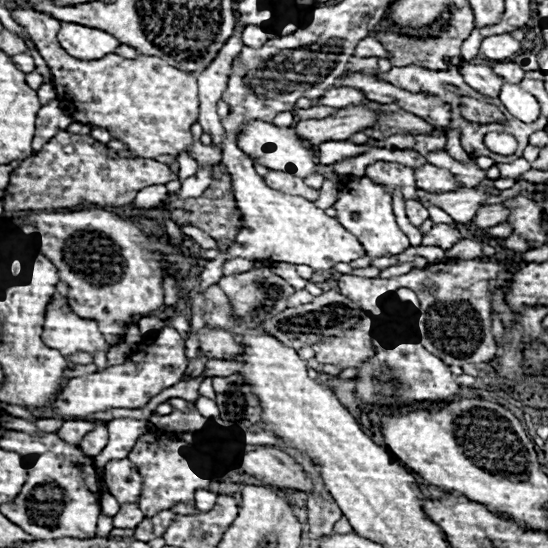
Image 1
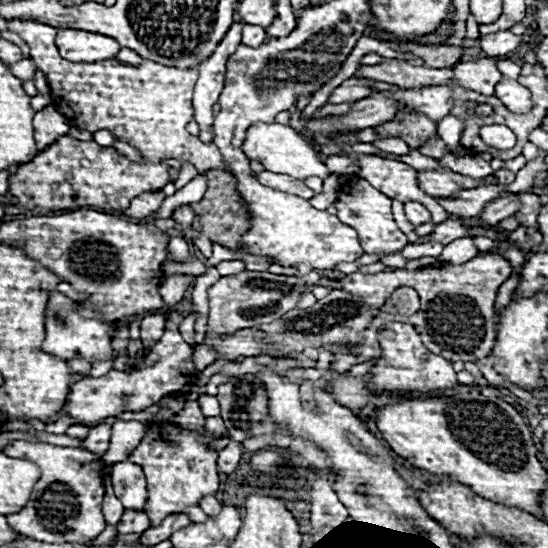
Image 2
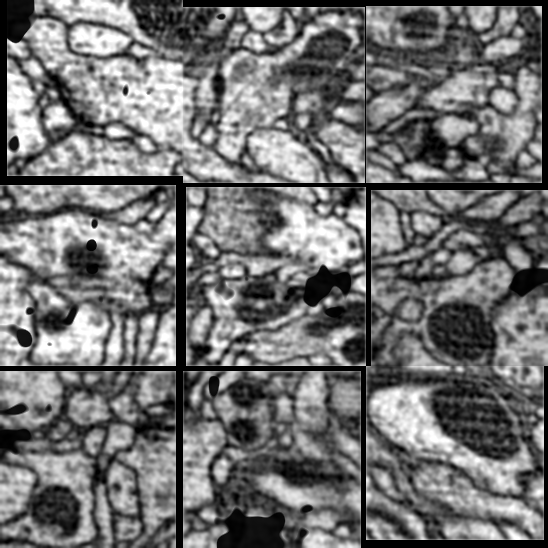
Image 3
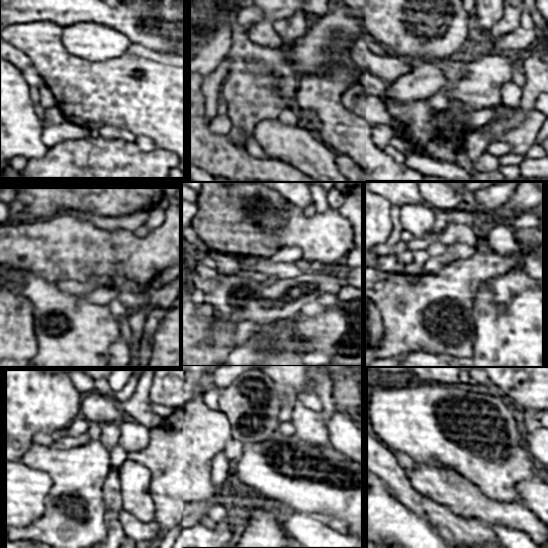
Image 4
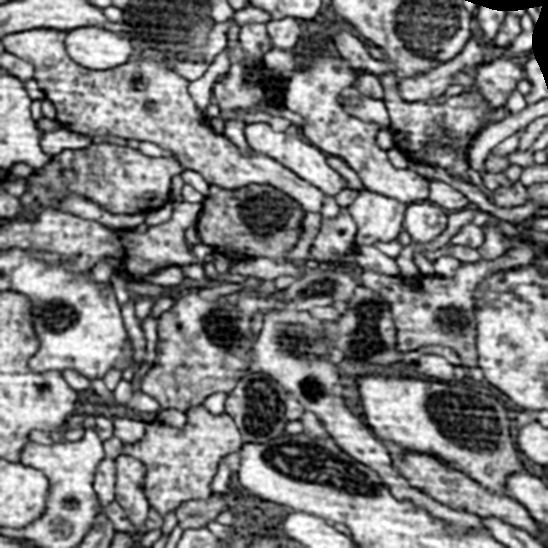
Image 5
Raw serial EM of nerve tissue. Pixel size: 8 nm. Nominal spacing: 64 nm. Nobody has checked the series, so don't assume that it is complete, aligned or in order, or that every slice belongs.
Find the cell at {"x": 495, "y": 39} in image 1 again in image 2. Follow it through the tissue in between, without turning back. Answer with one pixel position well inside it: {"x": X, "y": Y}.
{"x": 498, "y": 45}

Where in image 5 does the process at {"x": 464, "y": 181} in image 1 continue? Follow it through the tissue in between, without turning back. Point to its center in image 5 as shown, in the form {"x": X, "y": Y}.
{"x": 493, "y": 164}

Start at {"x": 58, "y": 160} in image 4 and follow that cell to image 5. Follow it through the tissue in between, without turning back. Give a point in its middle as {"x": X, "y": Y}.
{"x": 119, "y": 179}

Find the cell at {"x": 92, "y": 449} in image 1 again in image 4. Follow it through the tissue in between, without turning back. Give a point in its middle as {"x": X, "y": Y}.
{"x": 110, "y": 438}

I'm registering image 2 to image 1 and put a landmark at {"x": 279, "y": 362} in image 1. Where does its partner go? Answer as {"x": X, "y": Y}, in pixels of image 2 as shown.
{"x": 281, "y": 362}

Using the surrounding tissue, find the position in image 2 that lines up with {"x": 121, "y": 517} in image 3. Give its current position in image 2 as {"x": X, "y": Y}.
{"x": 128, "y": 512}

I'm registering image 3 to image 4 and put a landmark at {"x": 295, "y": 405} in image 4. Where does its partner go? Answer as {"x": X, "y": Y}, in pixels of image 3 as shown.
{"x": 294, "y": 412}

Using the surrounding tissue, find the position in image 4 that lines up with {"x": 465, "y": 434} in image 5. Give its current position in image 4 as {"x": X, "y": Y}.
{"x": 467, "y": 436}

